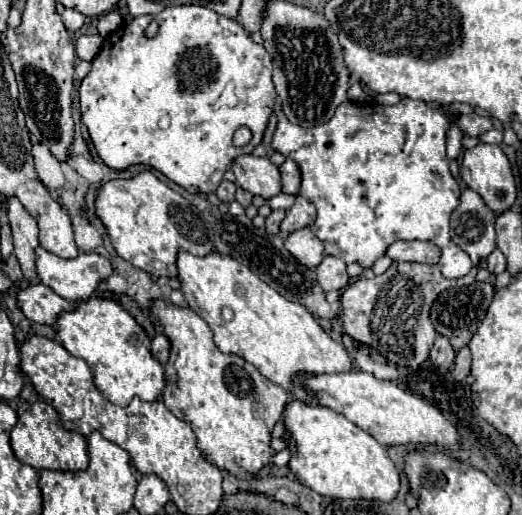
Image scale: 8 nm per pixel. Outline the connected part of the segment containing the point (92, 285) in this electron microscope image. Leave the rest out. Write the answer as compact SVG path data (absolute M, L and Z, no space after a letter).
M37 247L35 249L35 267L37 267L37 277L43 285L51 287L57 295L61 295L63 299L67 301L85 301L87 297L91 297L91 293L97 289L99 281L107 279L113 269L111 269L111 263L97 255L97 253L79 253L75 259L61 259L49 251L45 251L43 247Z

